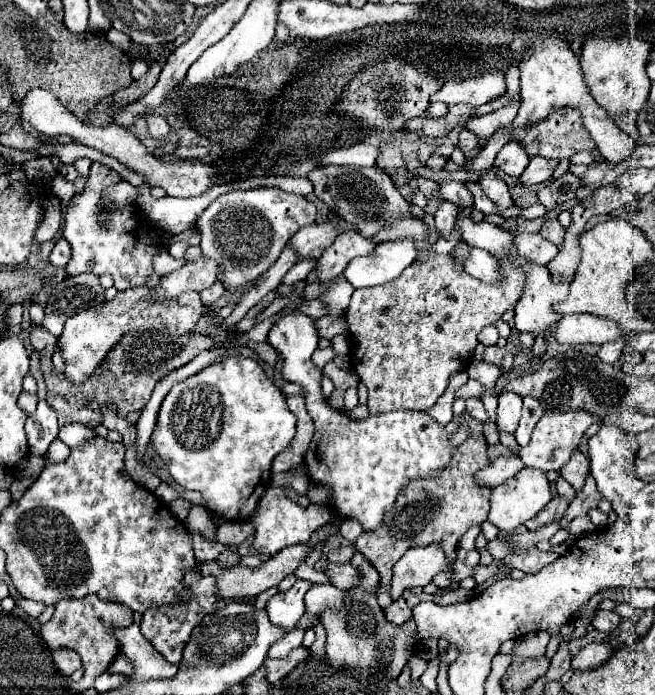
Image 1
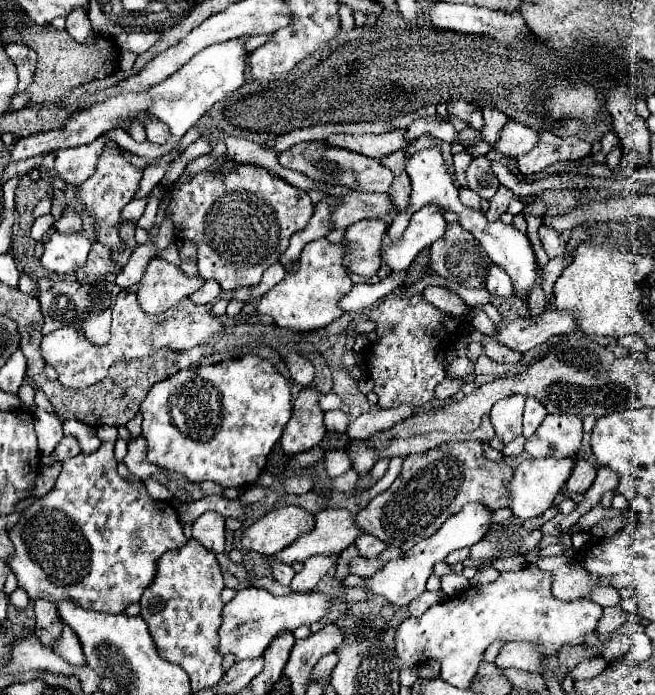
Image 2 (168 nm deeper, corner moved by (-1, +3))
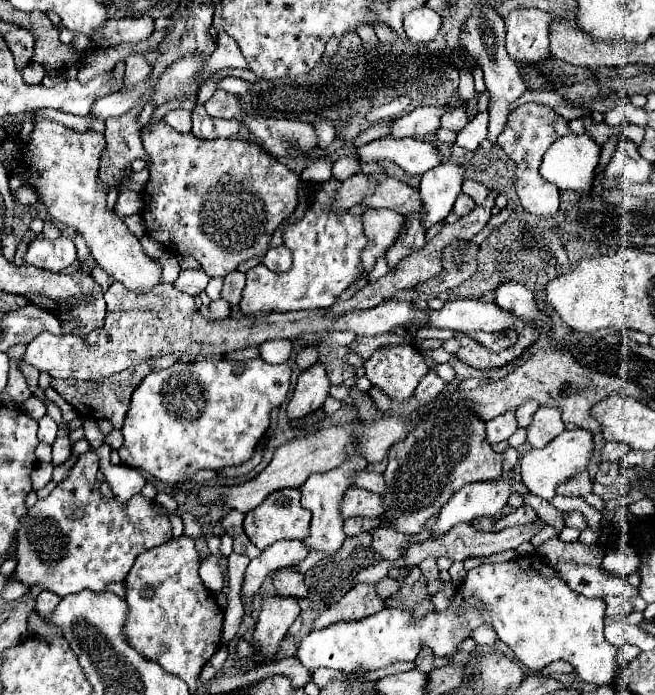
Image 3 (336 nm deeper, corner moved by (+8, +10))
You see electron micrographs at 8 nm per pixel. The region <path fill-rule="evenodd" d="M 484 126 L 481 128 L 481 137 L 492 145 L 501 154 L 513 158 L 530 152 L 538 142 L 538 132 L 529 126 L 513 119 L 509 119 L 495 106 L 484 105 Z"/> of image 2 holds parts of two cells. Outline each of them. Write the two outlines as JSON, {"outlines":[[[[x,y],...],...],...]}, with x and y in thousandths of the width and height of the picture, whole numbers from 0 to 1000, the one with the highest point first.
{"outlines":[[[[739,151],[739,181],[734,184],[734,197],[742,200],[742,206],[756,212],[757,201],[763,197],[763,190],[766,190],[766,184],[769,184],[776,171],[777,167],[773,167],[756,153]]],[[[776,171],[754,213],[768,223],[789,229],[797,222],[809,219],[818,204],[821,204],[818,187],[788,173]]]]}

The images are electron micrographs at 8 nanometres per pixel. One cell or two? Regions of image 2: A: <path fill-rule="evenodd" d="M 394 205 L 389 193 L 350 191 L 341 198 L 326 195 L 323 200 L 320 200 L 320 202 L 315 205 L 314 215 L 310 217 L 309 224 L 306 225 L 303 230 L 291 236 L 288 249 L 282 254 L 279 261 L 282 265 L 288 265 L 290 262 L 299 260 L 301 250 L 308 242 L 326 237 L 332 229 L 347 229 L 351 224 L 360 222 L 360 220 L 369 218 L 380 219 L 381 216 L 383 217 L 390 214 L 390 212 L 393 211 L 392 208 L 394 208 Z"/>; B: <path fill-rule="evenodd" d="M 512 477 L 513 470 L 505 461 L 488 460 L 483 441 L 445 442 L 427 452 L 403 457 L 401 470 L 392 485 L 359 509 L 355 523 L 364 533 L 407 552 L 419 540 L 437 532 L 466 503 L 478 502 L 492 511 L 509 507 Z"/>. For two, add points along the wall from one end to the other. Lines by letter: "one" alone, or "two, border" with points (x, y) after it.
A: two, border (340, 198), (330, 210), (330, 222), (333, 228)
B: one

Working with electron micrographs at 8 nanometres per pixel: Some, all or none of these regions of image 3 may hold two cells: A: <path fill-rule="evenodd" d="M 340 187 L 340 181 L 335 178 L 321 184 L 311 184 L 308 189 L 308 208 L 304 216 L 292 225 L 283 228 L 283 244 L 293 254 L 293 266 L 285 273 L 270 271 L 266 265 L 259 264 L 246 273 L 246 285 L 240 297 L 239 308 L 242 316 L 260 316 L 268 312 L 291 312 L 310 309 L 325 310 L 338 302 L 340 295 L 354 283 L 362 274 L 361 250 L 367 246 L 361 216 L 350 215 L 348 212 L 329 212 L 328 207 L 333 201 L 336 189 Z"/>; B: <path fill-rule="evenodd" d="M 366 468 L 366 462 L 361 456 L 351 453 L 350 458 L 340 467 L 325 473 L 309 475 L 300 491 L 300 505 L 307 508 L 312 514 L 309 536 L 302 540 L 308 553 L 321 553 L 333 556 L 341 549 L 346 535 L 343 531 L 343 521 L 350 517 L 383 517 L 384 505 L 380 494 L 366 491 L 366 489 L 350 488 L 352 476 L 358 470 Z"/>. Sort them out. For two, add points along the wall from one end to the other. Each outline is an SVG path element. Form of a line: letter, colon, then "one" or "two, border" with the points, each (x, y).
A: one
B: two, border (349, 487), (338, 505), (339, 513), (344, 519)

